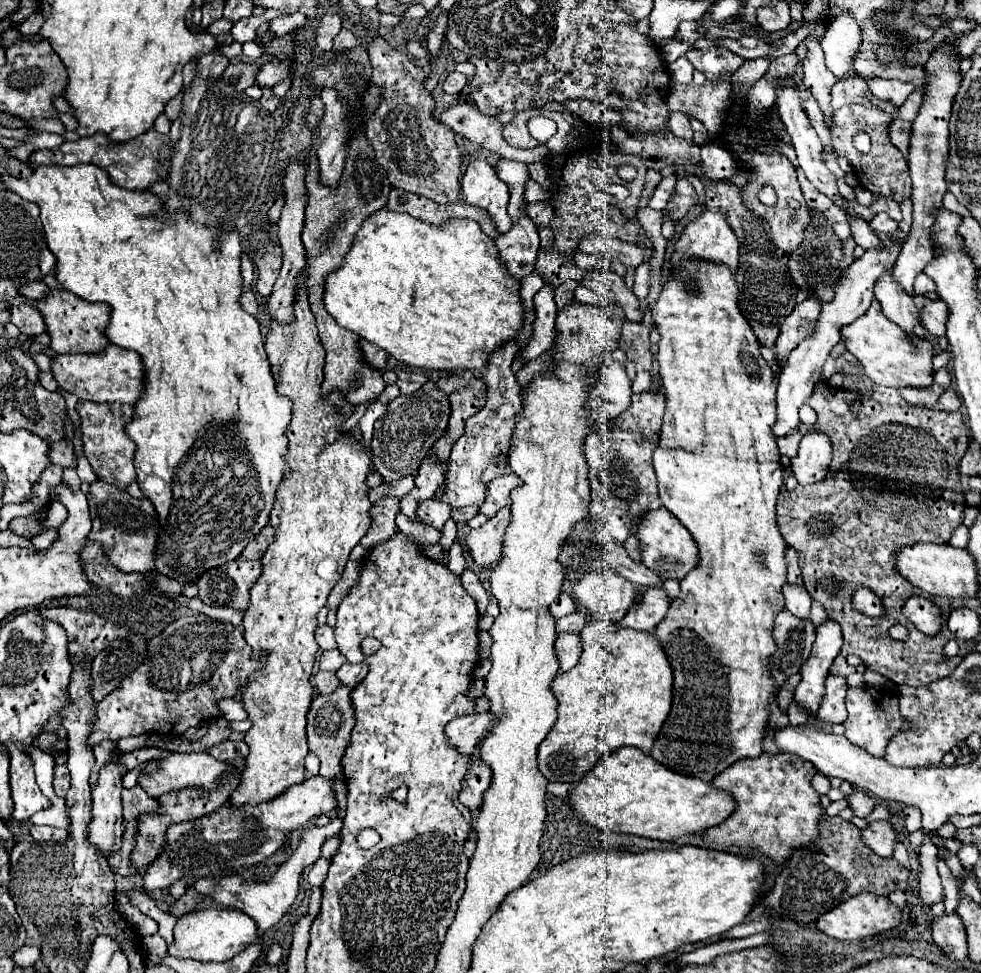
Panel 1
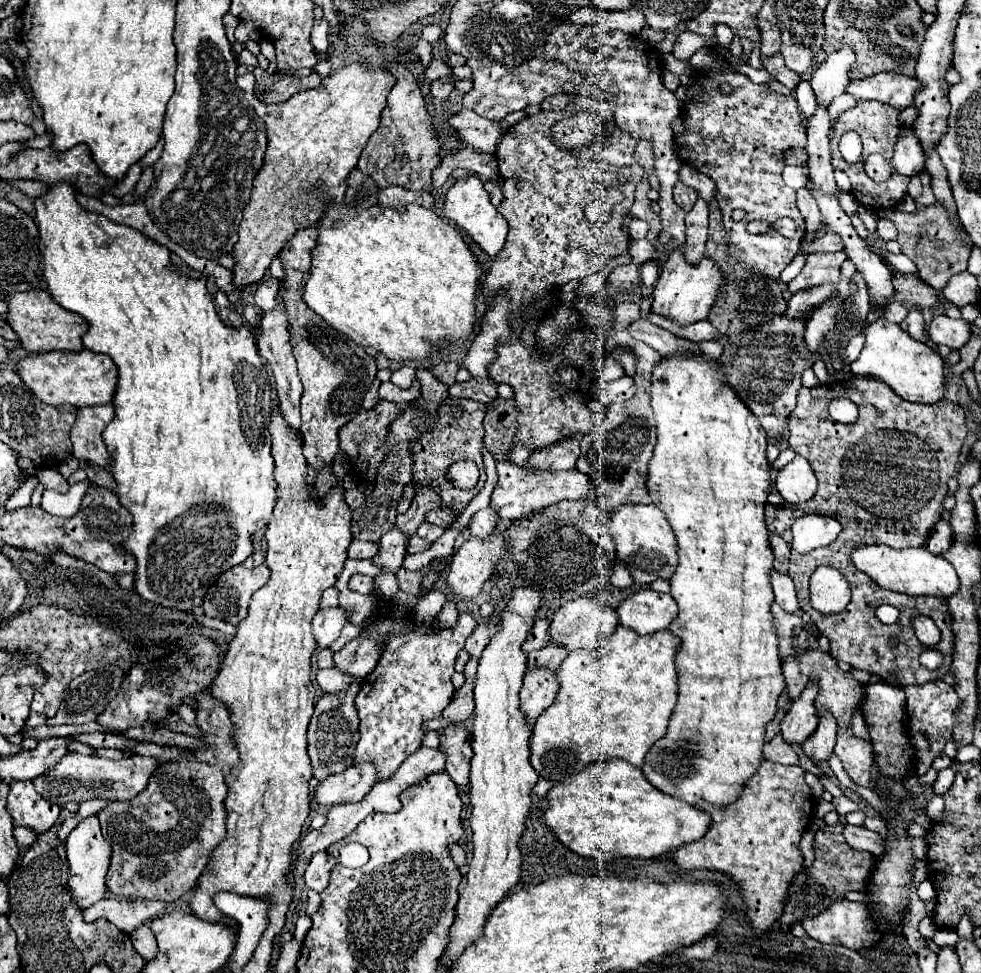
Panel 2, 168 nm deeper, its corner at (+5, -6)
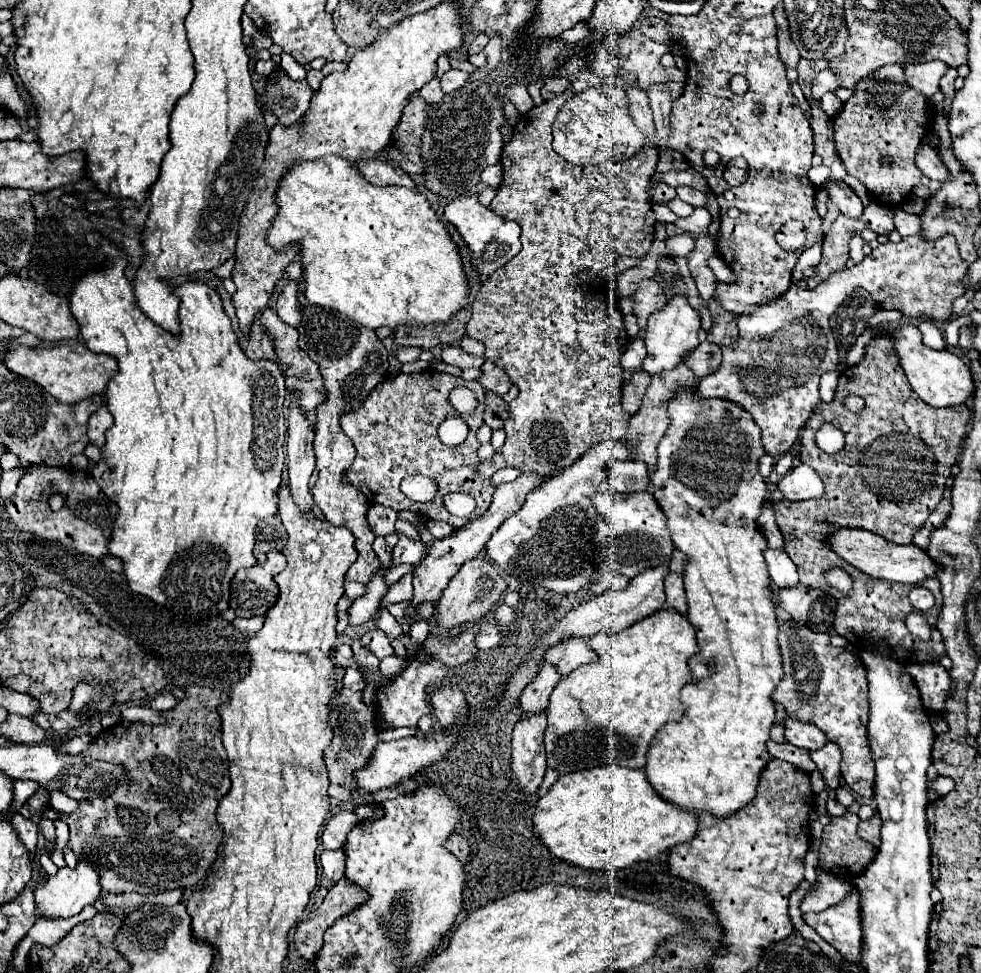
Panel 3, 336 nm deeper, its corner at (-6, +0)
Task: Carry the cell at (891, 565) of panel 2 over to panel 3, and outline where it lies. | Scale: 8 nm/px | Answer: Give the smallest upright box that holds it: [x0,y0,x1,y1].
[825,528,937,584]

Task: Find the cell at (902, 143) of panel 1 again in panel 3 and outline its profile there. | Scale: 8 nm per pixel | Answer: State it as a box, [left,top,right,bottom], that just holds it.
[915,144,949,182]

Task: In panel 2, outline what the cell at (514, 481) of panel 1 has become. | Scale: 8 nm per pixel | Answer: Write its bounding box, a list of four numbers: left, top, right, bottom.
[490,462,596,522]

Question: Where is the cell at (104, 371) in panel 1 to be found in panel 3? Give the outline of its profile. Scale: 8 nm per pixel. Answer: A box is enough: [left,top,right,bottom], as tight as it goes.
[3,344,117,404]

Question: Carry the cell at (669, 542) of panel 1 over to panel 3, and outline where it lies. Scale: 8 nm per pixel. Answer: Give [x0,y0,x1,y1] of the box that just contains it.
[591,490,675,578]

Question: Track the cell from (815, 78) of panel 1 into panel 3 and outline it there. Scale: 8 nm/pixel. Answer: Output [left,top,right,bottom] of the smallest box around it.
[825,182,863,218]

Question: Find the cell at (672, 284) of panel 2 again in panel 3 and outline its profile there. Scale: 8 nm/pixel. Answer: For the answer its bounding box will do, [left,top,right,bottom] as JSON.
[641,296,701,376]

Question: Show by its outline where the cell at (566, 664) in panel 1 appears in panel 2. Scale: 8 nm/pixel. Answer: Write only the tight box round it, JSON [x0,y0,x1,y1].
[520,668,560,724]

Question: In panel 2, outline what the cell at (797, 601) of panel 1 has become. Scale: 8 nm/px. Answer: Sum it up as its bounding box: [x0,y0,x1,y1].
[770,572,800,612]

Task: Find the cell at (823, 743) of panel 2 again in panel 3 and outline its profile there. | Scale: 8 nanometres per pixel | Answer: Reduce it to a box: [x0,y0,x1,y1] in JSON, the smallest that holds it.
[811,742,841,790]

